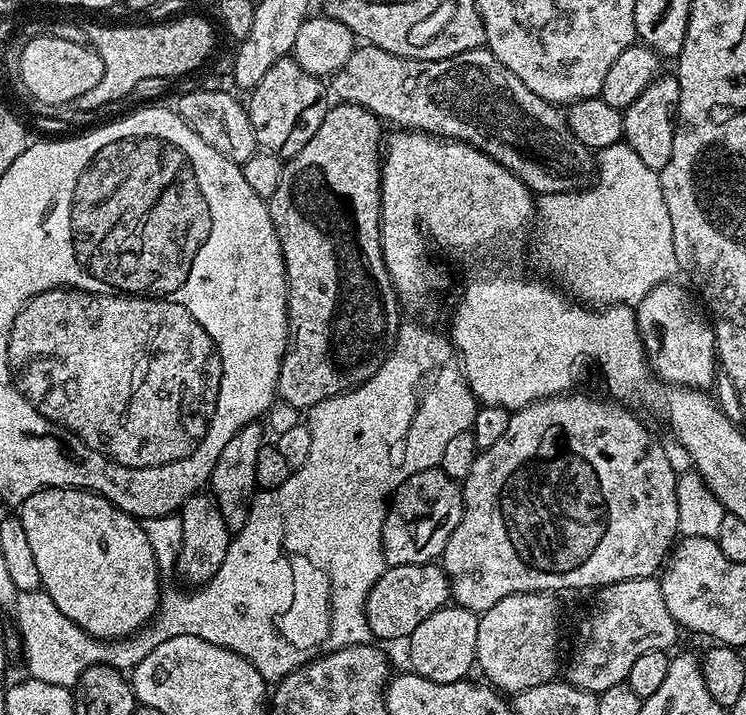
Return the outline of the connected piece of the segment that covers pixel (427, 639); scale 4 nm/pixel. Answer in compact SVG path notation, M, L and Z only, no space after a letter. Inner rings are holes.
M445 606L430 614L430 618L418 622L406 641L411 671L422 678L430 678L430 682L458 682L465 679L476 664L479 621L479 615L468 608Z

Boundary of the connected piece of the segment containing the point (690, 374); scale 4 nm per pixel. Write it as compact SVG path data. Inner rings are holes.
M676 283L654 286L650 294L635 305L640 337L644 340L653 373L661 380L680 387L706 390L715 383L718 375L716 329L697 297L687 287L684 289Z

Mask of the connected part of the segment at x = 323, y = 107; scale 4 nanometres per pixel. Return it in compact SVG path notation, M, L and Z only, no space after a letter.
M285 58L274 62L262 82L251 89L249 100L246 100L250 126L254 126L256 143L265 152L272 152L281 158L298 154L314 134L318 134L318 126L322 126L322 118L326 118L329 101L320 100L326 92L323 79L298 66L298 62Z

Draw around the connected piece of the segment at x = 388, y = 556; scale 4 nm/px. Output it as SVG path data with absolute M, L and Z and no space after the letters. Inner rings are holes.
M439 467L422 470L406 482L392 496L382 526L384 558L393 564L431 564L443 557L446 542L458 526L464 509L464 489Z

